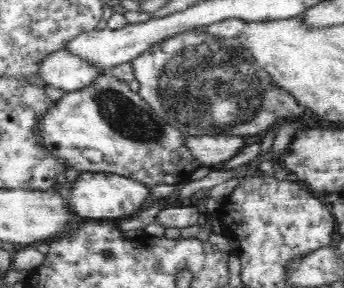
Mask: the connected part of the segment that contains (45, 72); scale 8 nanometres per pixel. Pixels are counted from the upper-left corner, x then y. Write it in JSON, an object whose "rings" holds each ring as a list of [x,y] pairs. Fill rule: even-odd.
{"rings":[[[62,49],[50,53],[42,63],[38,77],[47,86],[62,89],[66,92],[80,91],[96,81],[98,75],[104,75],[104,70],[88,64],[86,60],[70,54]]]}

